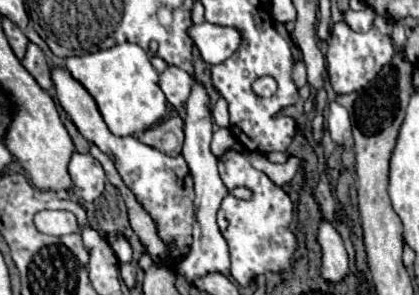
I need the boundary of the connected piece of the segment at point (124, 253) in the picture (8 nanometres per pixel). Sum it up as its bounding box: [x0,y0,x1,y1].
[112,239,132,263]

